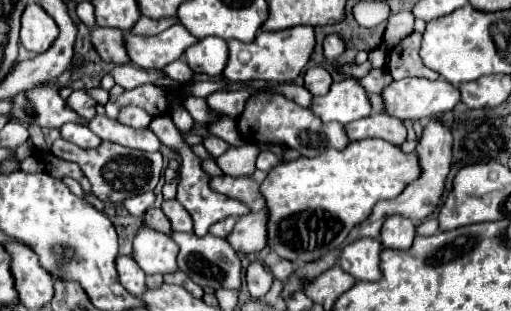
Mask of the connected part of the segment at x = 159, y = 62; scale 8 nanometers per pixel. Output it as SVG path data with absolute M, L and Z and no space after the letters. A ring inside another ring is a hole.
M175 23L153 37L125 33L125 39L131 61L147 71L161 71L165 65L181 59L185 51L199 41L181 23Z

